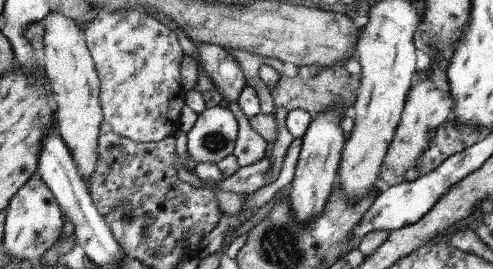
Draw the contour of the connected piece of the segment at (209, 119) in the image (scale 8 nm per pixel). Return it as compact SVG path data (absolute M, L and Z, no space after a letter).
M228 107L207 108L187 134L189 158L198 163L220 162L233 154L237 134L238 120Z

